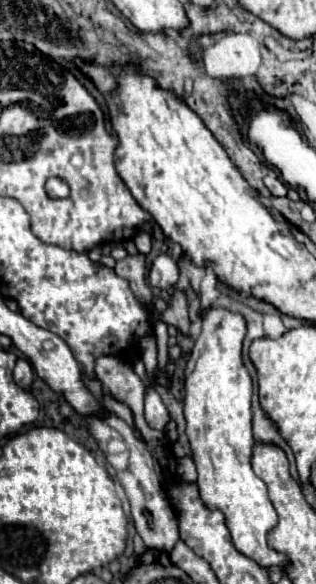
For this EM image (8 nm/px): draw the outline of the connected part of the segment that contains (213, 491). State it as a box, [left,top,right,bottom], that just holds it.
[184,309,290,567]

